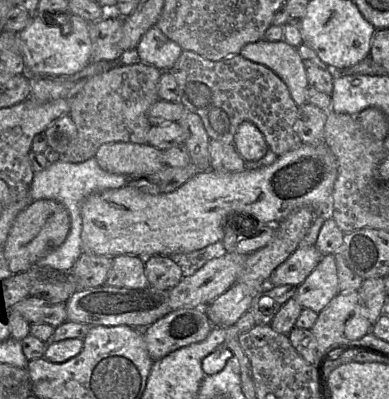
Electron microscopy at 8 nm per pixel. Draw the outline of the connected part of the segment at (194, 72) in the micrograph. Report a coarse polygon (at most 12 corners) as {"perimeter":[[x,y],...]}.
{"perimeter":[[183,50],[169,70],[211,140],[244,121],[278,157],[302,145],[280,77]]}

